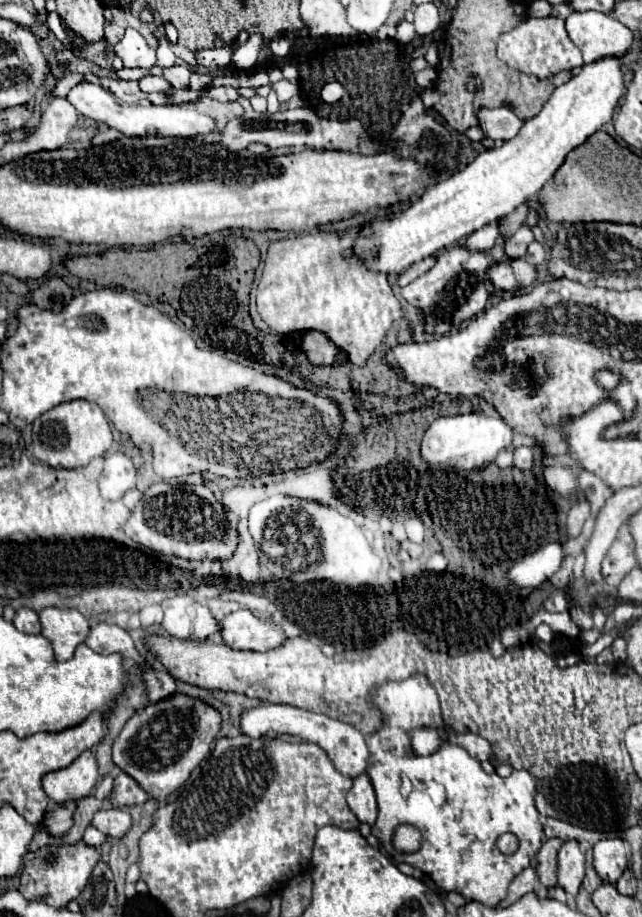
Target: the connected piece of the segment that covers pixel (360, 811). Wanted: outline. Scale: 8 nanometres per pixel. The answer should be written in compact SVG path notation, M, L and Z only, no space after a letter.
M362 773L358 779L354 779L354 785L348 791L346 799L348 799L350 811L358 817L360 823L374 825L376 815L378 815L378 807L376 807L376 795L372 789L372 783L366 773Z

